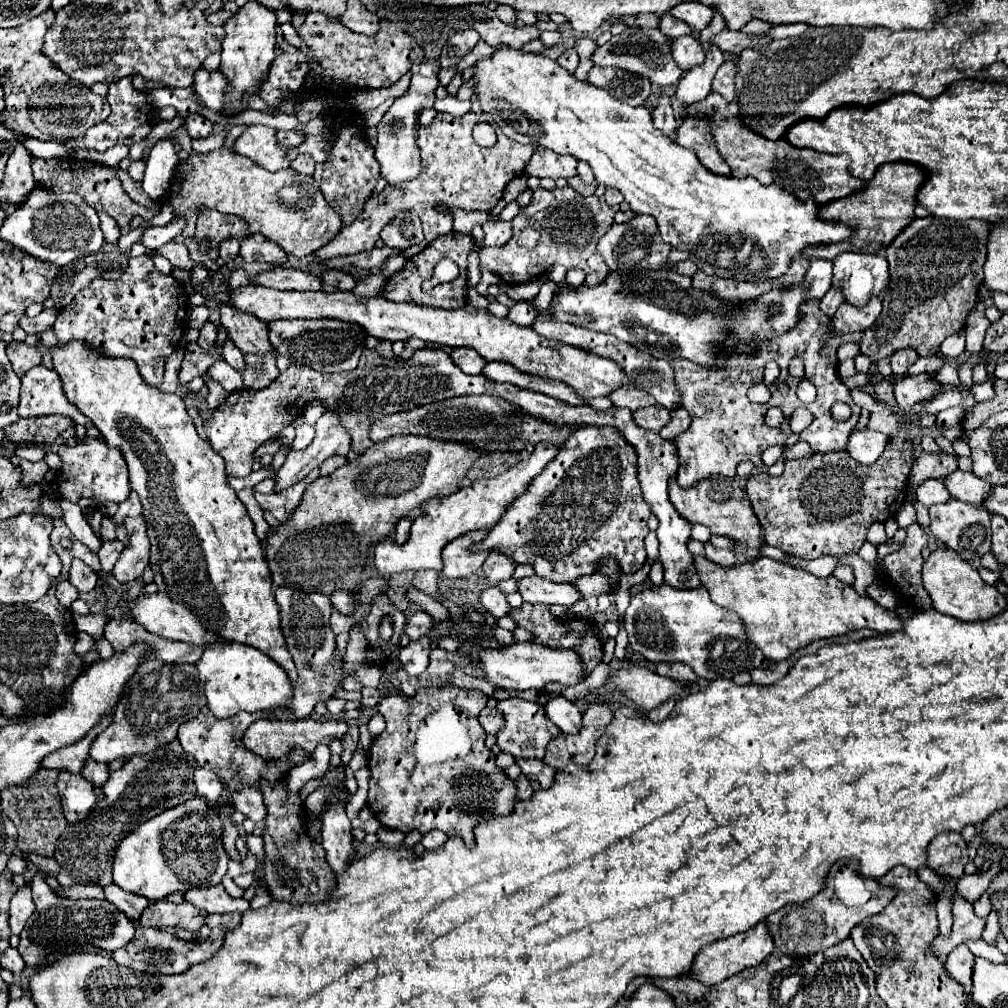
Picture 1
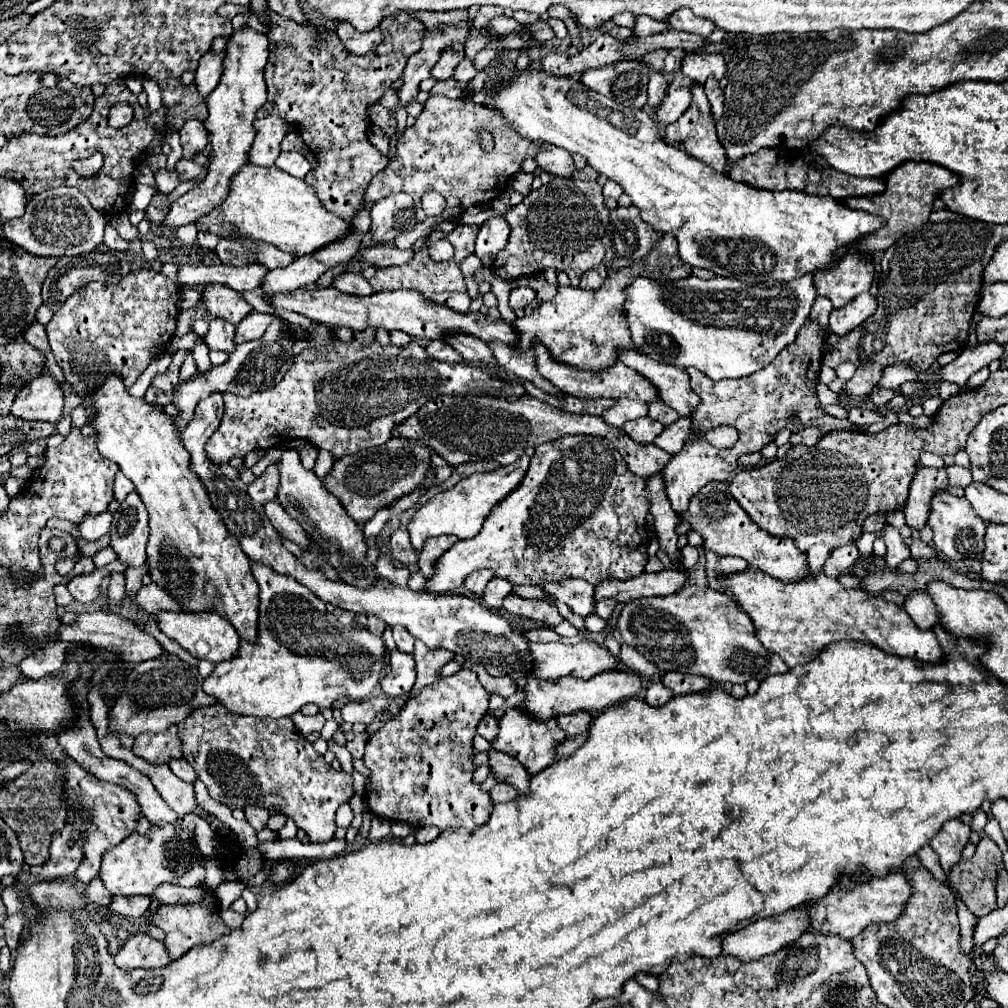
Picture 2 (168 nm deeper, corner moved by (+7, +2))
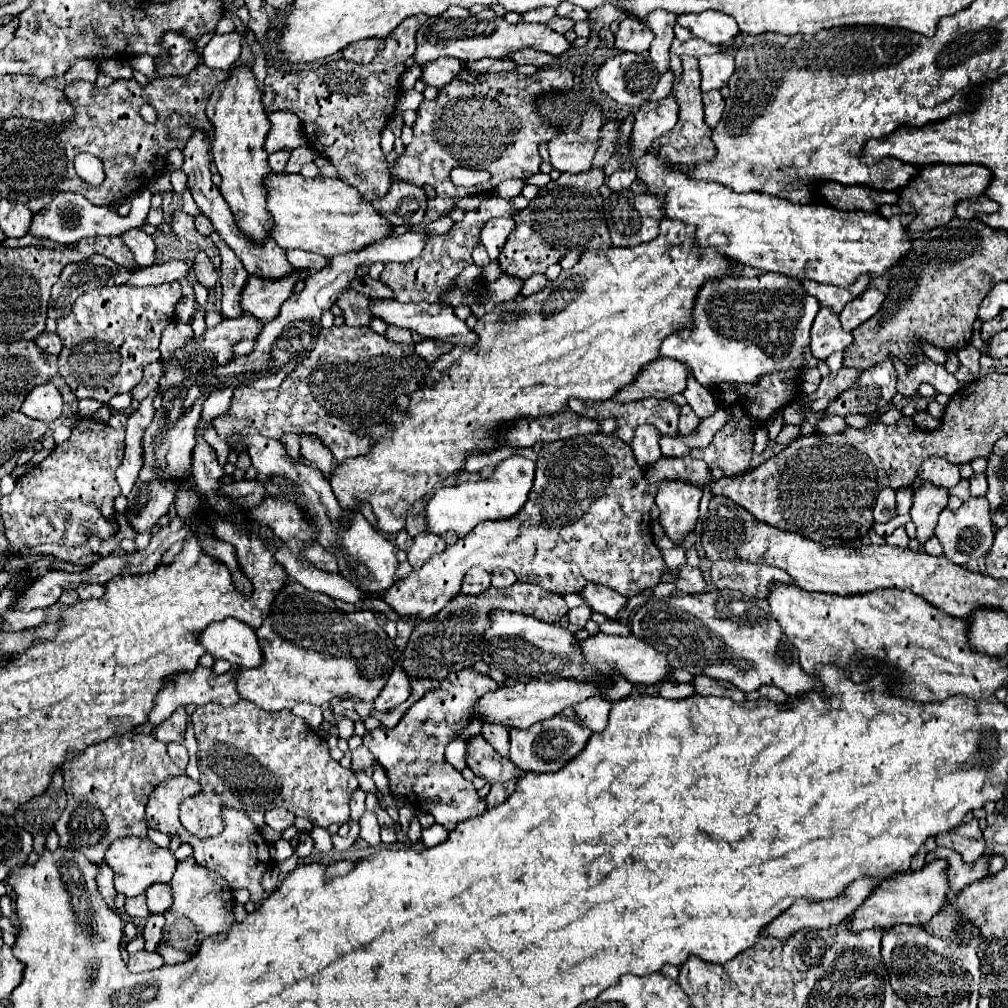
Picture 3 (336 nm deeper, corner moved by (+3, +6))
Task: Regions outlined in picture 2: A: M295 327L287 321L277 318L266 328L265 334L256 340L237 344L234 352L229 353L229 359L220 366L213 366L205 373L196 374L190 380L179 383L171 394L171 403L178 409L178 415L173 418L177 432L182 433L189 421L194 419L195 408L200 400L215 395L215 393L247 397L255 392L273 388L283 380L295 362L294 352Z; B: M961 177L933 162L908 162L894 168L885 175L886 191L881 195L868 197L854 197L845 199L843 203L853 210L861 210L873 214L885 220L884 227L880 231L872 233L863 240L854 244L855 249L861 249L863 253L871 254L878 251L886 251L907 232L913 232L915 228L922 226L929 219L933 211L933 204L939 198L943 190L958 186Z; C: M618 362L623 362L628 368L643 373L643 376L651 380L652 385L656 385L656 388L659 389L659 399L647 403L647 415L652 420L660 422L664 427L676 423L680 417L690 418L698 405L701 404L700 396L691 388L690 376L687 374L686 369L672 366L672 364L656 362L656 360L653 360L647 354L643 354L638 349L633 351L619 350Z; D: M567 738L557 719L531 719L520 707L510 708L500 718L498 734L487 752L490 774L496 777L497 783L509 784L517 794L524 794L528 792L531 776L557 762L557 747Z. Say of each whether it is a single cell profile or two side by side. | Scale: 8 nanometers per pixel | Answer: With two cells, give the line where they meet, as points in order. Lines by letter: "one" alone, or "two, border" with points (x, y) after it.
A: one
B: one
C: two, border (659, 399), (670, 406), (681, 416)
D: two, border (491, 748), (494, 747), (511, 755), (531, 775)

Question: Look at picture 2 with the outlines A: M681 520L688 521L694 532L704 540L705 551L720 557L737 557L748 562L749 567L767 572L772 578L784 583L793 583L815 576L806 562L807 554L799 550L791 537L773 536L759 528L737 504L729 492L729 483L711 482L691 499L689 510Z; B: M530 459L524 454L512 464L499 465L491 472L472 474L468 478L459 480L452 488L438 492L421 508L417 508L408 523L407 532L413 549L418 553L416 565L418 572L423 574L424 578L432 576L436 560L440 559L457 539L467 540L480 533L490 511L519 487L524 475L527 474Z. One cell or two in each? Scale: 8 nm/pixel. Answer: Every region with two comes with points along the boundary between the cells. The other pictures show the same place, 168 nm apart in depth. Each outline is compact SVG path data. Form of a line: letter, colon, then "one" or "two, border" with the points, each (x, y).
A: one
B: two, border (457, 538), (453, 534), (448, 533), (429, 537), (421, 546), (419, 553)

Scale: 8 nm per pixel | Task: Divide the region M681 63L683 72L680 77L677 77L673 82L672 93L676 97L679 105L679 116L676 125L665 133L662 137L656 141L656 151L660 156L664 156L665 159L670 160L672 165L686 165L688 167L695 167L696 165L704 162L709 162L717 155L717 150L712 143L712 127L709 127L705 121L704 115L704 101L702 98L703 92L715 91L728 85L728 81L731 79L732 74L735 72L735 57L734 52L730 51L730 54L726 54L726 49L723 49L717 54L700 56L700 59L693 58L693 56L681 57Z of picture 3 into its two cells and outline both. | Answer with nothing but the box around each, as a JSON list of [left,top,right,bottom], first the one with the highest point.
[[699,49,735,92],[656,56,717,167]]

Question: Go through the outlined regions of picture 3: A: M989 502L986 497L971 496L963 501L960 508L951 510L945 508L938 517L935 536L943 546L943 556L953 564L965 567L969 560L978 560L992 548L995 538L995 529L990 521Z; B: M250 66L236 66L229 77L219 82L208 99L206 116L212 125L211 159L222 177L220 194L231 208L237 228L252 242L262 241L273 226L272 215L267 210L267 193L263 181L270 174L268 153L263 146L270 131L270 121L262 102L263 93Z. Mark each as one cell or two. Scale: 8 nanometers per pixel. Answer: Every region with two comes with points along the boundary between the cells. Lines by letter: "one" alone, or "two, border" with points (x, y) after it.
A: one
B: one

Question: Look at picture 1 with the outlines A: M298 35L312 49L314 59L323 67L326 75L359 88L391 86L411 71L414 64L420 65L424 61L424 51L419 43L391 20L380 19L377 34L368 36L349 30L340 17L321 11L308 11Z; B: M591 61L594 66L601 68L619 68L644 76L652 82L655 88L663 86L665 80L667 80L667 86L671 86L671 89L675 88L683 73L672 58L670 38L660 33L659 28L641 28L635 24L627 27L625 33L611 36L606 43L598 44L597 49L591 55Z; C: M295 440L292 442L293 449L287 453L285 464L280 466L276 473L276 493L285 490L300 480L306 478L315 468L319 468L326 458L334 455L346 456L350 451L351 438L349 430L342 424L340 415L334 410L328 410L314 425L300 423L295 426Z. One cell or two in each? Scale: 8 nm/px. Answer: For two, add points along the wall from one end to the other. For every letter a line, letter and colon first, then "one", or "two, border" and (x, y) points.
A: one
B: one
C: two, border (314, 425), (315, 435), (312, 440), (304, 448), (293, 449)

